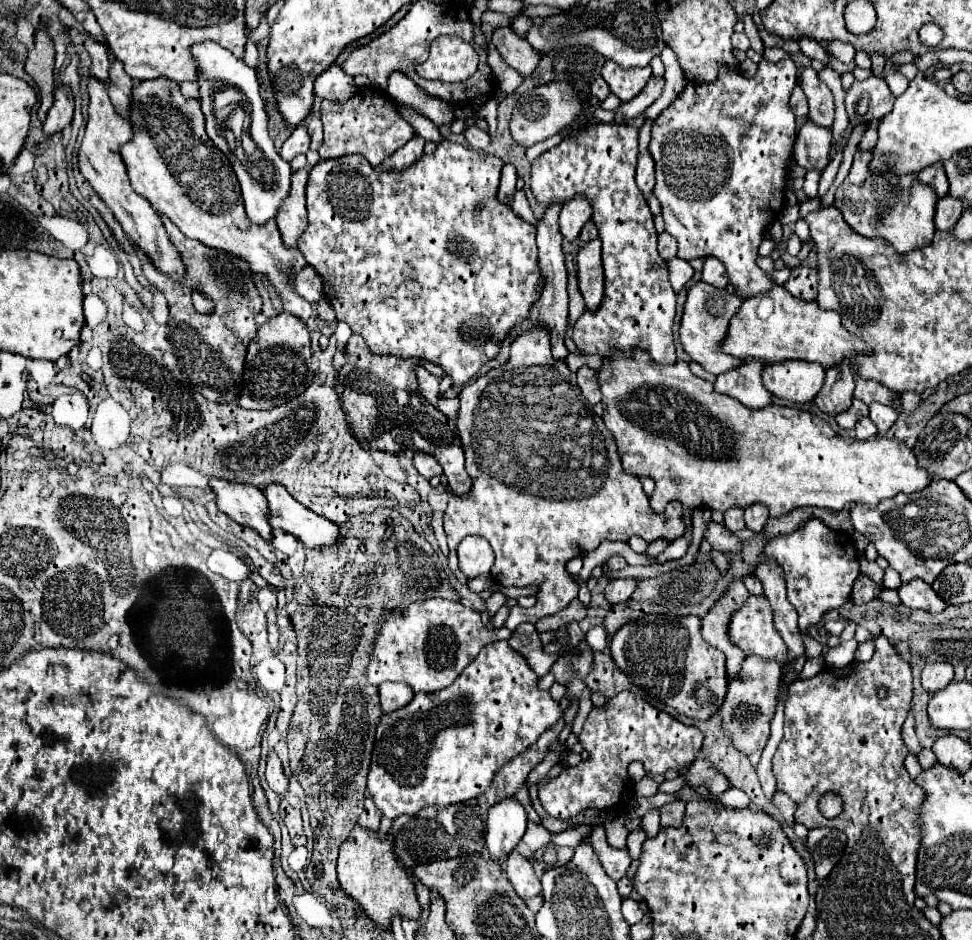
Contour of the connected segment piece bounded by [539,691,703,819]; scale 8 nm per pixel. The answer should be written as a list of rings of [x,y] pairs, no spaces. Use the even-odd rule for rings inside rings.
[[[623,691],[623,693],[615,695],[613,699],[607,699],[607,703],[603,707],[591,709],[591,713],[583,725],[583,731],[579,735],[579,741],[581,741],[583,749],[589,751],[591,757],[587,761],[581,761],[575,767],[565,767],[559,777],[555,777],[539,787],[539,801],[541,801],[543,809],[557,819],[573,819],[575,815],[579,815],[585,809],[609,811],[617,805],[627,803],[631,799],[631,783],[629,783],[629,775],[627,775],[627,767],[631,761],[641,761],[645,765],[647,773],[651,773],[651,775],[665,773],[667,769],[681,769],[697,757],[697,753],[703,745],[703,733],[693,725],[685,725],[685,723],[673,719],[669,713],[655,709],[639,695],[635,695],[631,691]]]

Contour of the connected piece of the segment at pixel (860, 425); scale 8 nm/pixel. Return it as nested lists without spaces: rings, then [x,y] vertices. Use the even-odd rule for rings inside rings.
[[[861,417],[857,421],[855,433],[857,433],[857,439],[869,439],[869,437],[873,437],[877,433],[877,427],[873,425],[873,421],[869,417]]]

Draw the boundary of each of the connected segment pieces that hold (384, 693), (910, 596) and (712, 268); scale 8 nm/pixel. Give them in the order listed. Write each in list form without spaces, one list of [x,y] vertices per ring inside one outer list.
[[[381,683],[379,685],[383,713],[393,713],[405,707],[413,699],[413,695],[415,695],[413,689],[409,689],[405,683]]]
[[[913,579],[911,583],[901,585],[899,597],[901,597],[901,603],[905,607],[923,609],[923,611],[929,611],[929,613],[941,613],[947,607],[945,601],[941,597],[937,597],[937,593],[931,589],[931,585],[923,583],[921,579]]]
[[[707,257],[705,265],[703,265],[703,277],[701,277],[701,279],[703,279],[705,283],[709,283],[709,285],[719,287],[719,289],[727,287],[727,283],[729,283],[725,265],[723,265],[719,259],[715,259],[715,257]]]

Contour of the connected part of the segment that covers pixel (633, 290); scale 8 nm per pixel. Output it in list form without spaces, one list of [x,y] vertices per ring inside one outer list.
[[[591,121],[577,137],[565,137],[557,147],[541,153],[533,161],[531,191],[539,203],[551,205],[555,201],[569,201],[577,193],[585,193],[587,199],[595,199],[595,225],[602,242],[602,263],[605,290],[597,313],[585,311],[573,325],[573,343],[583,353],[597,353],[601,357],[625,355],[633,357],[635,349],[647,351],[659,365],[677,361],[673,343],[673,317],[675,317],[675,291],[667,277],[667,263],[657,253],[657,231],[653,227],[653,215],[641,191],[635,185],[637,163],[637,135],[639,129],[631,125],[605,125]]]

